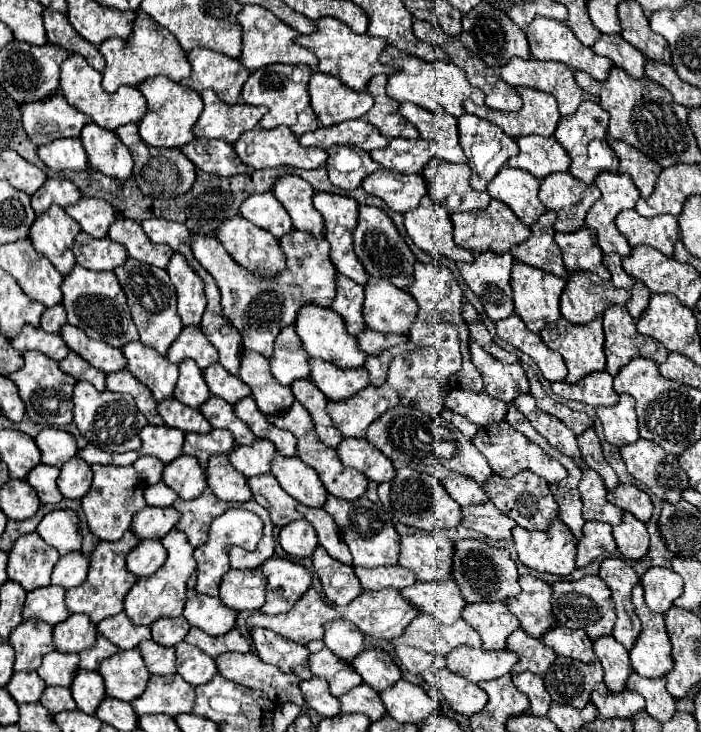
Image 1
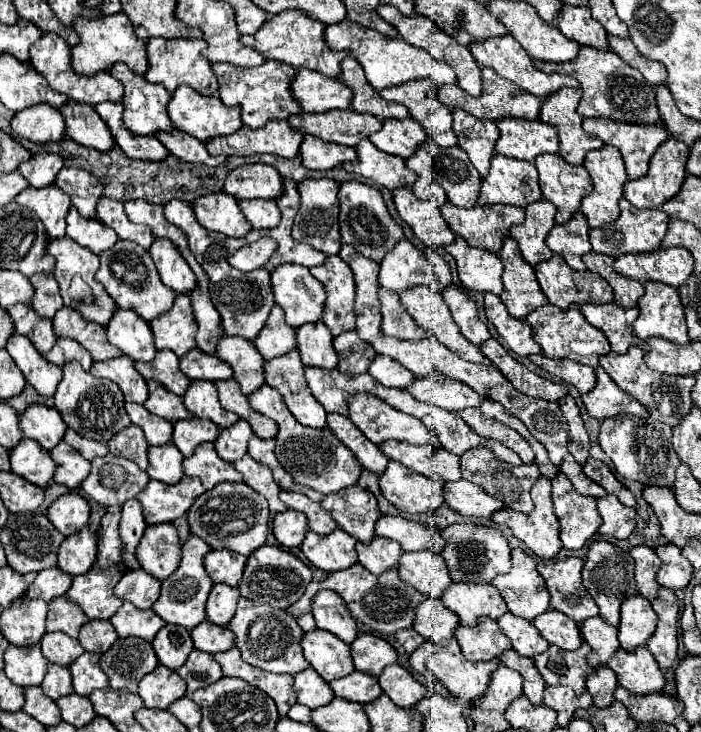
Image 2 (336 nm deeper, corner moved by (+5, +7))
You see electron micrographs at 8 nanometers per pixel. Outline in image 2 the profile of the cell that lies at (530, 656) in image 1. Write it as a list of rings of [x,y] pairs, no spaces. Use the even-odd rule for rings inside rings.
[[[506,612],[496,622],[498,622],[500,630],[510,638],[512,648],[518,654],[534,658],[536,654],[542,654],[548,648],[548,642],[540,636],[540,632],[536,630],[536,626],[532,626],[530,620],[522,620],[522,618]]]

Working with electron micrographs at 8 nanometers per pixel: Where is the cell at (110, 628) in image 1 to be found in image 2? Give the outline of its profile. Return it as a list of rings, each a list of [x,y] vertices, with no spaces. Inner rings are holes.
[[[124,602],[118,612],[110,618],[116,634],[120,638],[138,636],[144,640],[154,640],[158,630],[166,624],[154,610],[138,610],[134,604]]]

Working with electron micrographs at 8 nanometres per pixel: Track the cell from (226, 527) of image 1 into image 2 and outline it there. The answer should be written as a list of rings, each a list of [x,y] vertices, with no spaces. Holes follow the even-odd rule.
[[[194,534],[184,542],[182,546],[182,562],[178,566],[178,570],[162,582],[162,596],[160,600],[152,606],[152,610],[164,620],[164,622],[170,622],[170,624],[180,624],[188,630],[192,630],[194,626],[198,626],[202,620],[206,620],[206,612],[204,612],[204,604],[206,604],[206,598],[208,598],[208,592],[212,588],[212,580],[210,576],[206,574],[204,570],[204,556],[206,552],[210,552],[210,546],[202,540],[202,538],[196,538]]]

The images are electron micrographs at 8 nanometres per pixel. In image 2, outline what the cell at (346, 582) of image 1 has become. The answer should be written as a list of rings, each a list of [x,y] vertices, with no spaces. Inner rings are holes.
[[[336,528],[324,536],[316,532],[308,532],[300,548],[316,568],[324,572],[336,572],[350,568],[352,564],[358,562],[354,544],[356,540],[348,532]]]

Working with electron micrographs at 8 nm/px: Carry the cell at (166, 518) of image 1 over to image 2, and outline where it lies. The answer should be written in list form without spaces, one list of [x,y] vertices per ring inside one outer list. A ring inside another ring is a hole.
[[[184,476],[178,484],[162,484],[158,480],[150,480],[146,488],[136,496],[142,504],[142,514],[146,524],[162,524],[174,522],[188,508],[194,500],[204,492],[204,486],[198,478]]]

